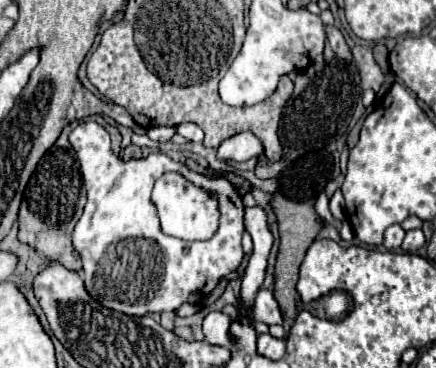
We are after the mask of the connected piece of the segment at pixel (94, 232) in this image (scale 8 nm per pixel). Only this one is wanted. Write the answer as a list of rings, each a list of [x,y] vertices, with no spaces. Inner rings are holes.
[[[80,122],[70,134],[70,144],[76,150],[88,192],[84,214],[72,232],[72,242],[84,264],[86,290],[96,302],[130,316],[178,310],[182,302],[198,304],[204,300],[220,278],[240,268],[244,260],[244,202],[224,176],[198,174],[186,164],[174,162],[164,152],[122,162],[122,158],[114,156],[108,148],[108,132],[96,122]],[[166,172],[178,172],[196,186],[214,190],[212,194],[218,198],[222,214],[214,238],[206,242],[184,242],[160,230],[150,194],[154,182]]]

